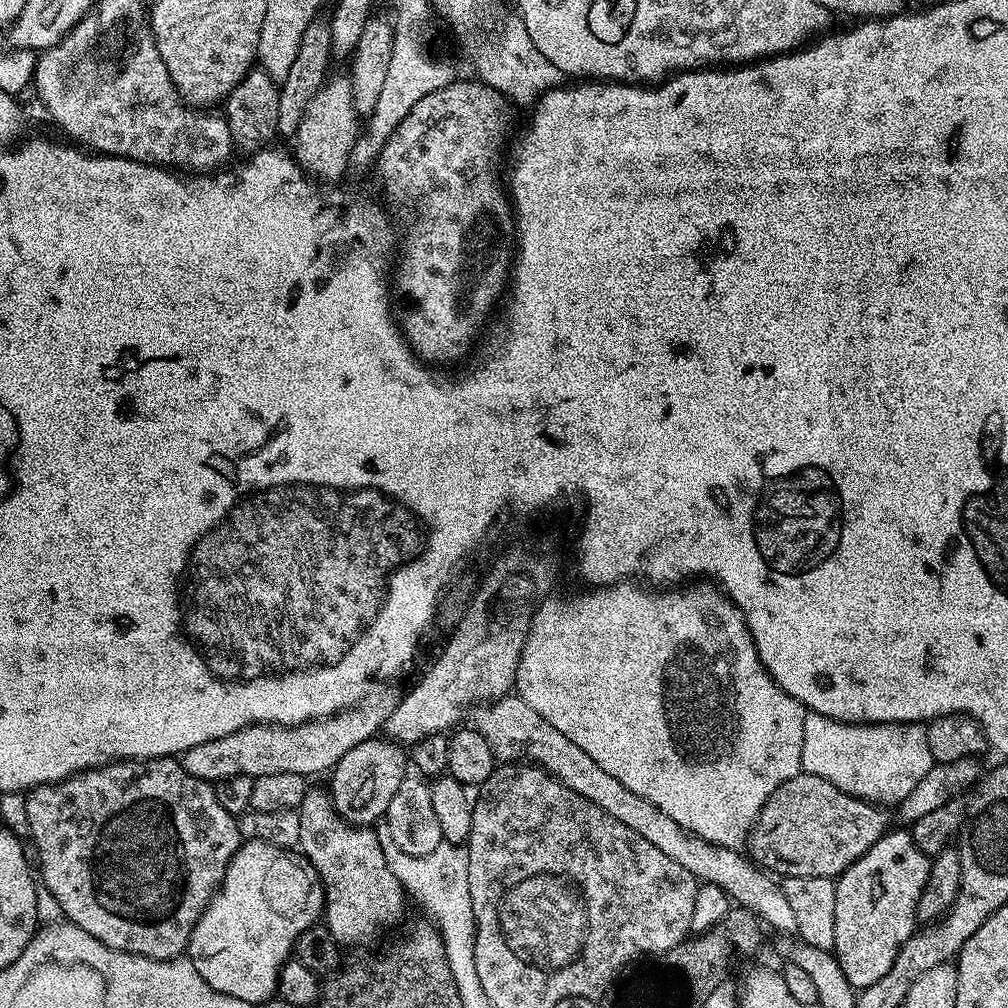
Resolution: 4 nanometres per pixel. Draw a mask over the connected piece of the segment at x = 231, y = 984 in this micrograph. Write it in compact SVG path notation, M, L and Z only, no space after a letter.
M244 840L224 872L224 881L190 934L186 958L214 990L230 994L230 998L242 998L250 1006L264 1004L277 995L280 972L293 955L296 939L313 927L319 916L321 919L325 908L326 889L309 860L268 842Z

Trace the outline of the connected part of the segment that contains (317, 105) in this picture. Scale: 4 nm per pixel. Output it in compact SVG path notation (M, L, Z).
M329 75L324 84L316 90L314 98L310 98L298 122L298 130L294 133L296 162L312 178L321 176L328 180L331 176L340 176L344 171L349 171L351 148L356 145L361 131L362 122L354 110L351 79L347 75Z

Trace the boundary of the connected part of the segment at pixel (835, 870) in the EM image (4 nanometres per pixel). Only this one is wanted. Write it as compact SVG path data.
M801 771L768 796L748 833L746 852L761 868L780 878L838 878L889 829L885 812L871 800L838 790L826 778Z

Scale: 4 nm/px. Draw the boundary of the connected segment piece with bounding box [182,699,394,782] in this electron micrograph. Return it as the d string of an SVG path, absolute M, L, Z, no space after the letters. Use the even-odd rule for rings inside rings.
M390 699L376 700L373 704L361 702L352 708L346 708L335 716L324 720L310 720L306 724L285 726L282 724L252 724L249 728L238 730L234 734L226 734L226 738L214 738L214 742L202 742L202 746L194 746L182 753L184 769L194 778L202 778L209 782L229 780L235 776L265 776L266 774L298 774L305 778L313 778L319 772L331 773L332 768L346 754L346 750L354 750L362 742L373 739L383 729L394 704Z

